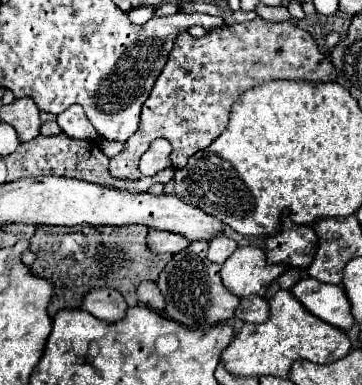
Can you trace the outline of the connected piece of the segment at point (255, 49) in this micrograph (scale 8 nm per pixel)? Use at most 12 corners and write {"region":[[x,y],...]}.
{"region":[[258,16],[174,48],[140,128],[110,158],[142,176],[156,138],[172,166],[226,130],[270,80],[336,80],[314,38]]}

